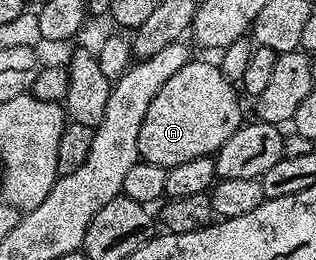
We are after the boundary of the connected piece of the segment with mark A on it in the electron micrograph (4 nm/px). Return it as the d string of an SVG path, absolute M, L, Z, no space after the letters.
M216 62L185 63L183 69L179 69L179 73L175 73L175 77L171 77L171 81L167 81L159 93L155 93L151 105L147 105L147 117L143 117L143 125L139 125L138 156L144 162L166 169L183 165L183 161L195 161L195 157L216 156L219 148L241 128L243 122L236 90L238 88L229 81Z

